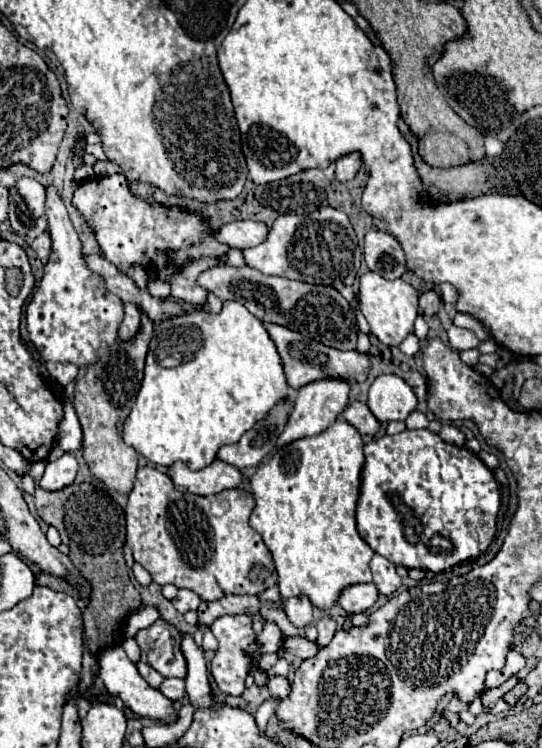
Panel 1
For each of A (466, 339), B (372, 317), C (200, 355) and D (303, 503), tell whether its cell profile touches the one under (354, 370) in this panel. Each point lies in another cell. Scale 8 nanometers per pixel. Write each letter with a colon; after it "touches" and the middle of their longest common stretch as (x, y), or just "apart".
A: apart
B: apart
C: touches (279, 356)
D: apart

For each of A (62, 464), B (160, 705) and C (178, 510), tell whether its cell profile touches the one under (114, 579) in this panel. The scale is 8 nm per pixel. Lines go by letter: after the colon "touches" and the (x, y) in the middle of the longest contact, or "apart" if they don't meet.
A: touches (53, 491)
B: touches (108, 648)
C: touches (125, 526)

